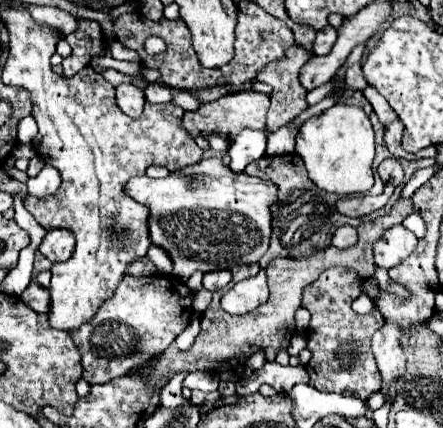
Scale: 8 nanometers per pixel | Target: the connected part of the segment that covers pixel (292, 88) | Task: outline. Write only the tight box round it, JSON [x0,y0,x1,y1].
[256,45,310,131]

